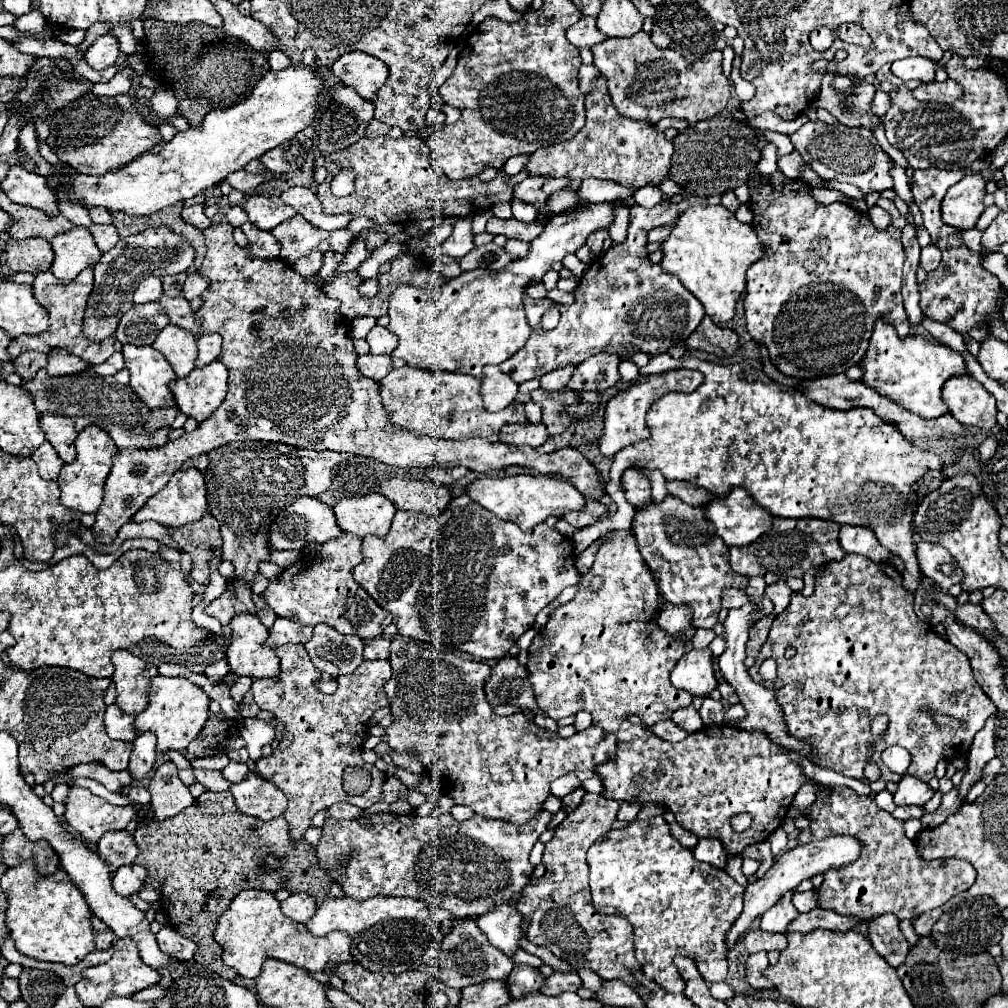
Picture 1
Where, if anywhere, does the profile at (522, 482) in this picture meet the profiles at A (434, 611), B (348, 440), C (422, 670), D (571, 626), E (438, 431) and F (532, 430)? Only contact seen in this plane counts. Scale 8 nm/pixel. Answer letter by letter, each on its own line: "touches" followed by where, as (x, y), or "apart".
A: touches (506, 520)
B: touches (561, 477)
C: apart
D: apart
E: apart
F: apart

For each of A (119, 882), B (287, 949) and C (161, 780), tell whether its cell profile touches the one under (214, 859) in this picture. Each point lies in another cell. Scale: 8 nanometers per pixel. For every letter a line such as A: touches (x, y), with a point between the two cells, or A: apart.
A: touches (145, 869)
B: touches (220, 916)
C: touches (174, 815)

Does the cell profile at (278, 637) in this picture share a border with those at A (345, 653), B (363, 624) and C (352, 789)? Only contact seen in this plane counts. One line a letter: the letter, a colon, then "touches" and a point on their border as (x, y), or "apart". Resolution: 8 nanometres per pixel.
A: touches (310, 637)
B: touches (296, 620)
C: touches (288, 643)

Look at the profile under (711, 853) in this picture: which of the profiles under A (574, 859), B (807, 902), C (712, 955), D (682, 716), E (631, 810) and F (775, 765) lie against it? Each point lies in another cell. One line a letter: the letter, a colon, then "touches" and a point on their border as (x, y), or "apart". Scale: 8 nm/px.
A: apart
B: apart
C: touches (705, 862)
D: apart
E: apart
F: touches (719, 841)

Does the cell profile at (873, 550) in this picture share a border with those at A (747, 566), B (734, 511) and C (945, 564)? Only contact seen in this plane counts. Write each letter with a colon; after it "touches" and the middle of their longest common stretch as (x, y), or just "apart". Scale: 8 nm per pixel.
A: touches (839, 542)
B: apart
C: apart

